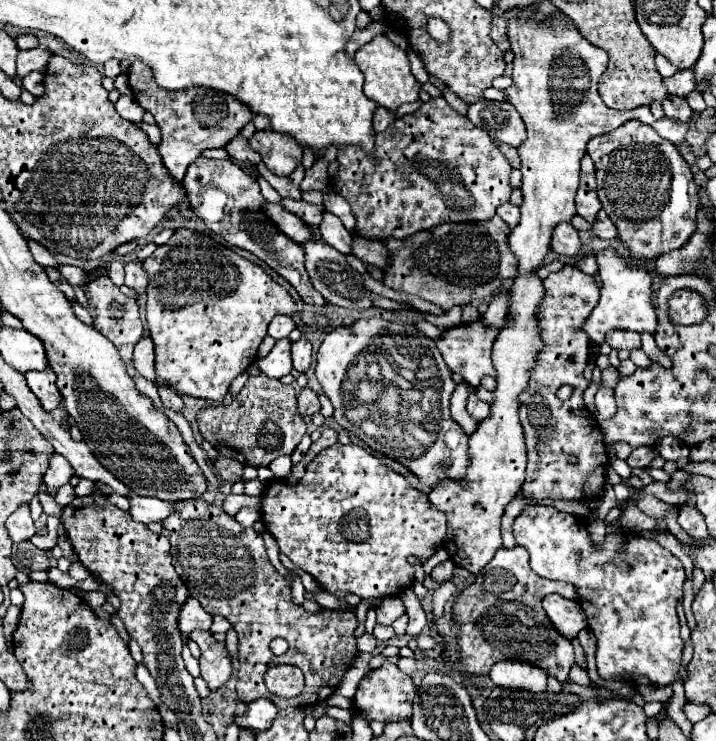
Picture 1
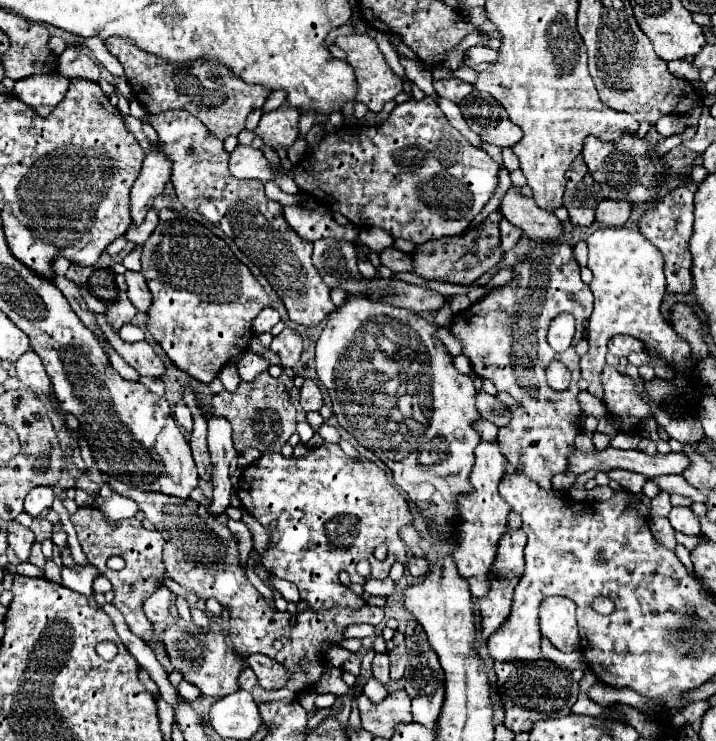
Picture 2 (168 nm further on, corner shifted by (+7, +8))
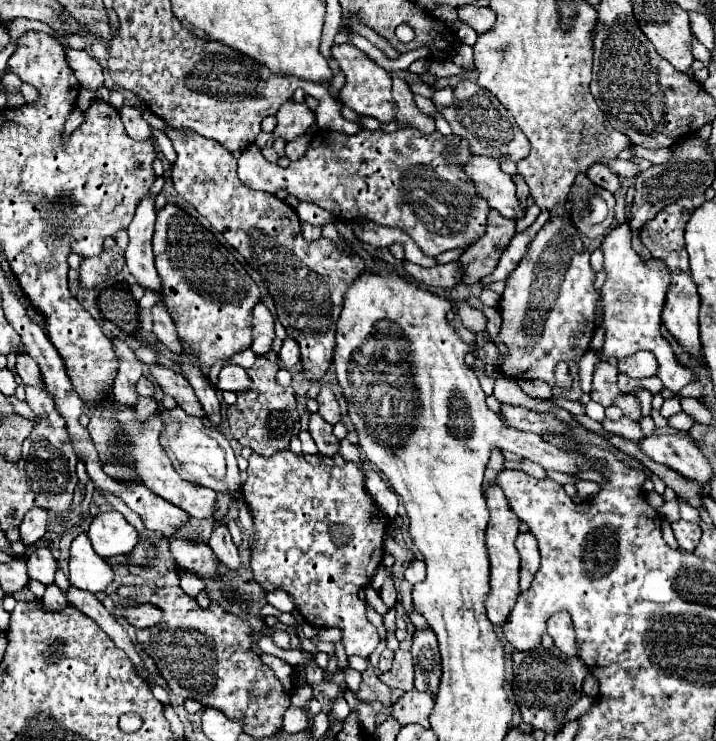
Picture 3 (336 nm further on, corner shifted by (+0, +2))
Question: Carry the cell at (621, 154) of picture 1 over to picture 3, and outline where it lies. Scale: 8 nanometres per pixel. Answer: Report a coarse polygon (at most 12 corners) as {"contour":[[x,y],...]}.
{"contour":[[594,163],[586,171],[594,185],[610,193],[620,189],[618,175]]}

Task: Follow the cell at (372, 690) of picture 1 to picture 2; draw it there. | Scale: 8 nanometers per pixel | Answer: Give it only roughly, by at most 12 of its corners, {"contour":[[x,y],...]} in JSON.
{"contour":[[375,653],[371,663],[373,677],[387,685],[389,677],[389,657]]}

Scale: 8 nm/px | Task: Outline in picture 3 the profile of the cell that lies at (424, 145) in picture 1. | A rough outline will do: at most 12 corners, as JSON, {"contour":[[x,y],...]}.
{"contour":[[332,131],[286,169],[250,145],[238,177],[338,221],[470,247],[490,207],[460,137]]}

